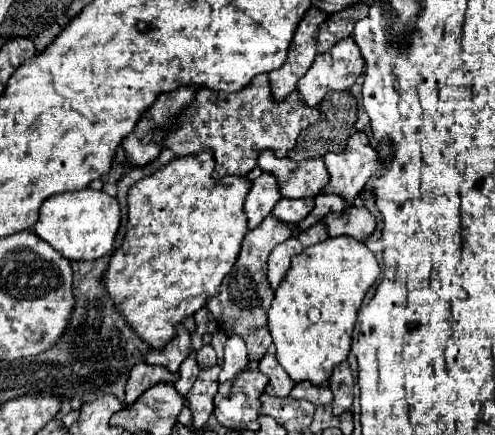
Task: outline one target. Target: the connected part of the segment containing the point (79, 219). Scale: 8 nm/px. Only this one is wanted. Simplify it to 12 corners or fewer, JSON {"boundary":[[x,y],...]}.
{"boundary":[[82,189],[42,203],[34,233],[66,259],[108,255],[116,197]]}

